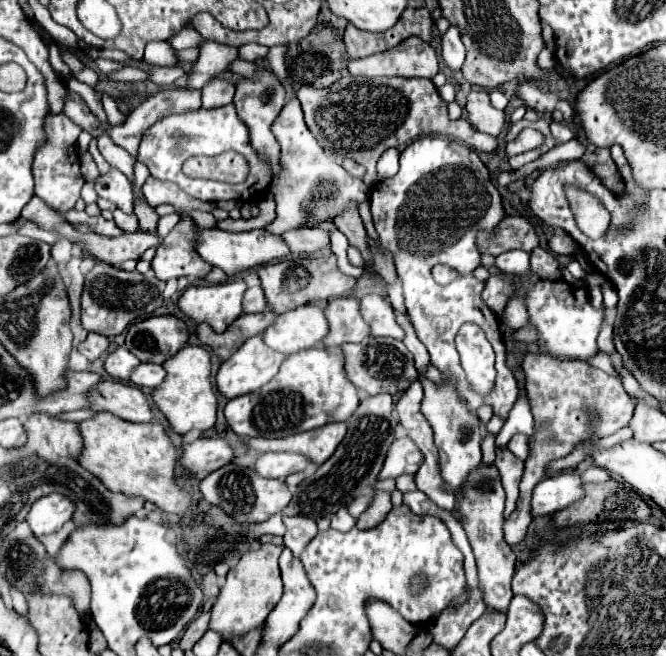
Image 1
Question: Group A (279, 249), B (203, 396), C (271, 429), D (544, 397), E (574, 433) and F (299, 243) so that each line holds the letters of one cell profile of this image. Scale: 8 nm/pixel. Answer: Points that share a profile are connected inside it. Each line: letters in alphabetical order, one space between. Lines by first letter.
A
B
C
D E
F

